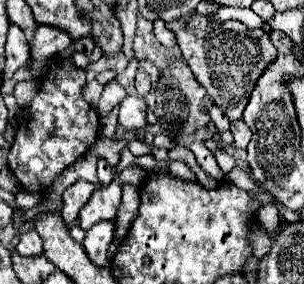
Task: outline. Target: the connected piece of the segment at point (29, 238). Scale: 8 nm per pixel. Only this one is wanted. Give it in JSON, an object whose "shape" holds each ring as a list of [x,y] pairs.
{"shape":[[[30,230],[30,232],[20,234],[20,242],[16,246],[16,252],[22,256],[42,256],[44,246],[42,246],[42,238],[38,236],[38,232]]]}

